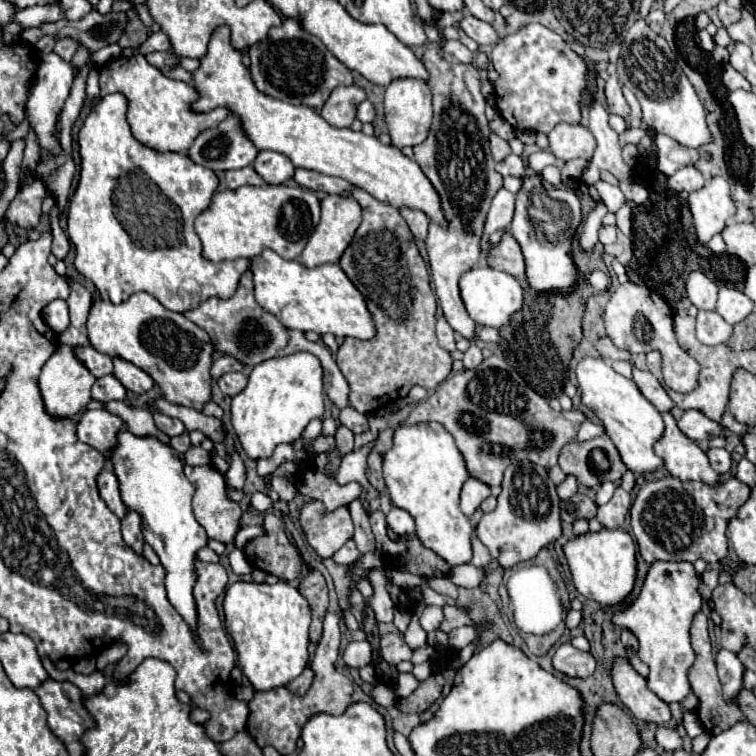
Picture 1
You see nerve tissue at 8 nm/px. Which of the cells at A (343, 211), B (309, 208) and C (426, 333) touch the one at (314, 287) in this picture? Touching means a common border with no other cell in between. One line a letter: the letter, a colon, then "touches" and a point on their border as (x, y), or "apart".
A: touches (317, 265)
B: touches (276, 253)
C: touches (365, 304)

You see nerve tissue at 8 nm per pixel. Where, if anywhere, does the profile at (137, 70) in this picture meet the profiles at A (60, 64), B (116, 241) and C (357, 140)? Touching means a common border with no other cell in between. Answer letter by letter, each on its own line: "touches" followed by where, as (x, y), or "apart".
A: apart
B: touches (132, 132)
C: touches (209, 109)

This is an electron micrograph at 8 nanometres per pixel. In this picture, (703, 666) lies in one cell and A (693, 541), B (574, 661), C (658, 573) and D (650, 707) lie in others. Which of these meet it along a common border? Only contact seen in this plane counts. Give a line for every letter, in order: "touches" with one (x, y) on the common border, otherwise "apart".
A: apart
B: apart
C: touches (693, 650)
D: apart

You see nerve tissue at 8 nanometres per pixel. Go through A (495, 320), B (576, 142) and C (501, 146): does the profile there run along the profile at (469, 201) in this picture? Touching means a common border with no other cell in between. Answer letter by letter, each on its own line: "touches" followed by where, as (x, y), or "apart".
A: touches (461, 297)
B: apart
C: touches (490, 148)

